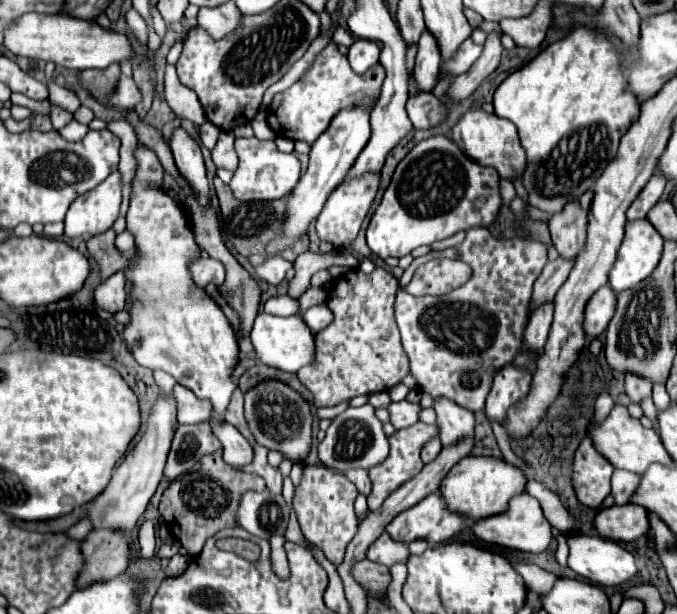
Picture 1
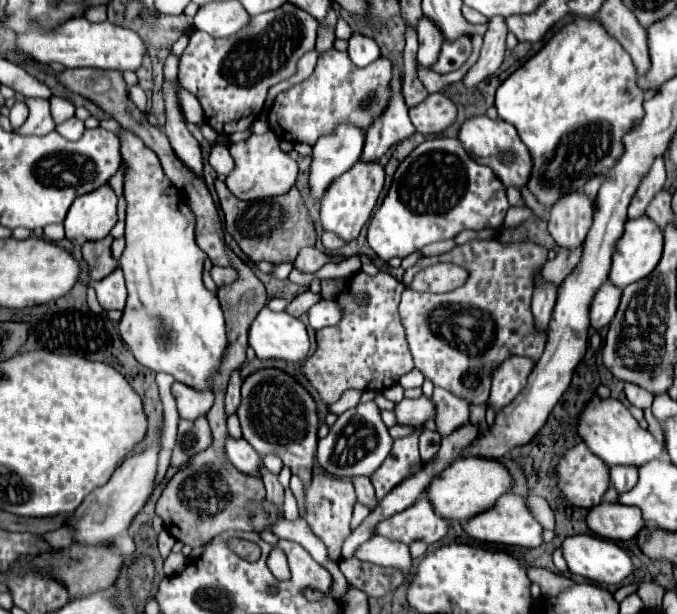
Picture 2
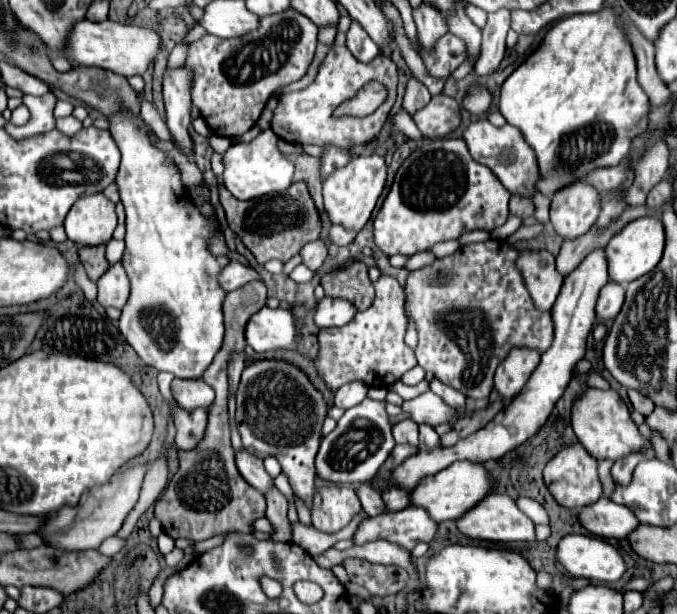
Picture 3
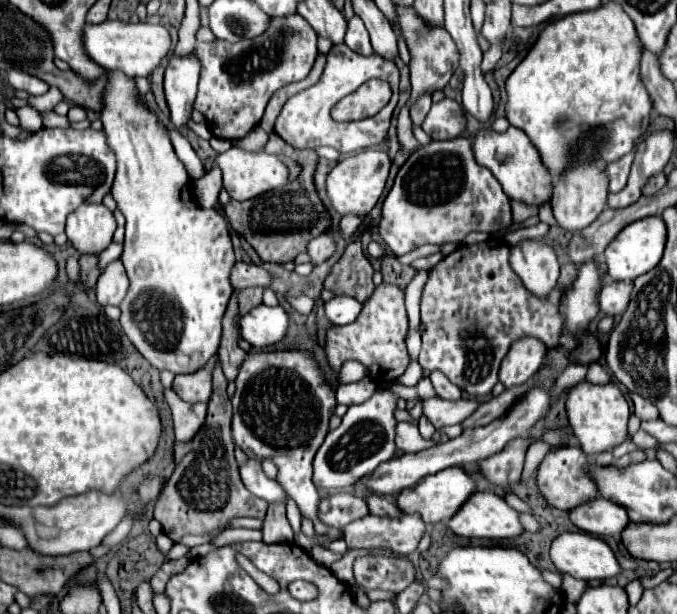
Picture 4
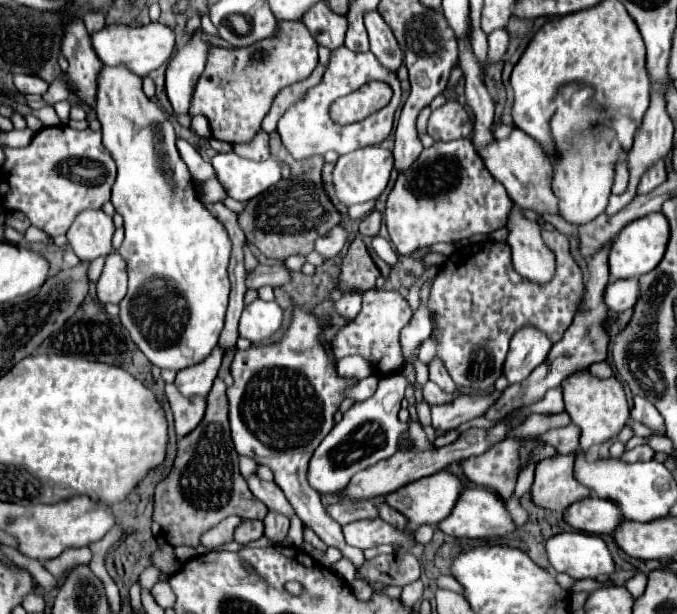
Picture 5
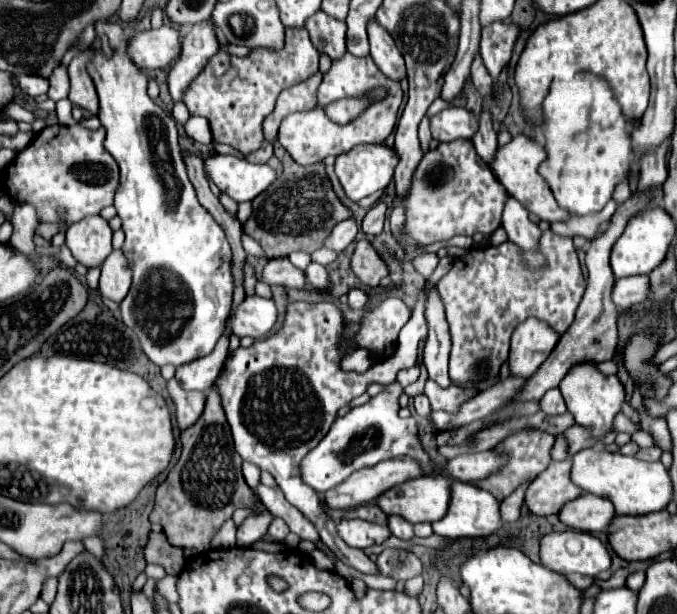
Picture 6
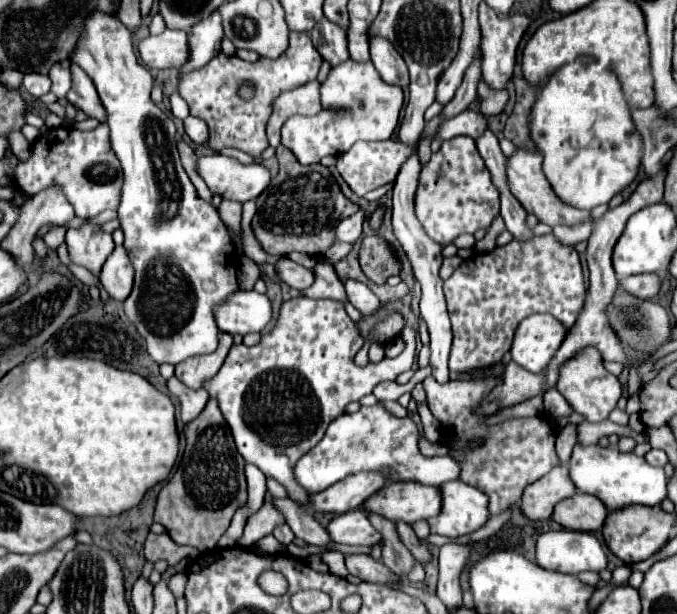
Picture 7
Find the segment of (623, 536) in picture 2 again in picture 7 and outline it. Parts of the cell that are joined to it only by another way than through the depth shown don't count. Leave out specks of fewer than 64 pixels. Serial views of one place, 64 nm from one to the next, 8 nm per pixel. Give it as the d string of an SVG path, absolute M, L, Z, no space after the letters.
M576 492L570 498L560 500L554 506L552 520L568 530L582 530L582 532L596 532L602 528L608 516L608 508L592 496L584 492Z

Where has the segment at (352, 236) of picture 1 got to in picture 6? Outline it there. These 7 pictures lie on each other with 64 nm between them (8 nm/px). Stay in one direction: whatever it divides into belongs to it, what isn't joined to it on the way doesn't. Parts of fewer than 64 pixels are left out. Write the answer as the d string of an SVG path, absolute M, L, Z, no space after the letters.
M358 144L356 148L340 154L336 158L336 174L344 186L344 192L350 200L362 200L364 196L370 196L378 190L384 190L392 176L394 176L394 168L398 164L398 154L392 146L386 144Z

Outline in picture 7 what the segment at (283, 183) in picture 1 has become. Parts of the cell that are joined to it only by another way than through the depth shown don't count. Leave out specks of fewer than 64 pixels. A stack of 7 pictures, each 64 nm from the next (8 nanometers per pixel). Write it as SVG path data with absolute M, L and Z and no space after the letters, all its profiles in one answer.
M222 154L198 158L196 172L212 194L220 194L224 200L236 202L258 198L270 182L270 172L262 164L244 166Z

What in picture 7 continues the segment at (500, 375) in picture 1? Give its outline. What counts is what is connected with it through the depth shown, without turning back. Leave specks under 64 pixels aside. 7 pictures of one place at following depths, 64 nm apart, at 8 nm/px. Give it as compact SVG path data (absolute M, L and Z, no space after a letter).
M532 314L520 322L512 344L512 360L530 372L544 372L568 328L552 314Z

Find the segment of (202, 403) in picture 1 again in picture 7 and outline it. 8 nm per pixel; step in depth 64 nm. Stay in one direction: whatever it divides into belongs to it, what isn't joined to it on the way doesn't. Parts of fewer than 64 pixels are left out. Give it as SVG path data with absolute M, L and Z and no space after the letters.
M228 332L218 334L218 350L204 356L192 356L176 366L176 376L188 386L188 388L202 388L204 380L212 378L220 366L224 364L226 354L232 348L232 336Z

